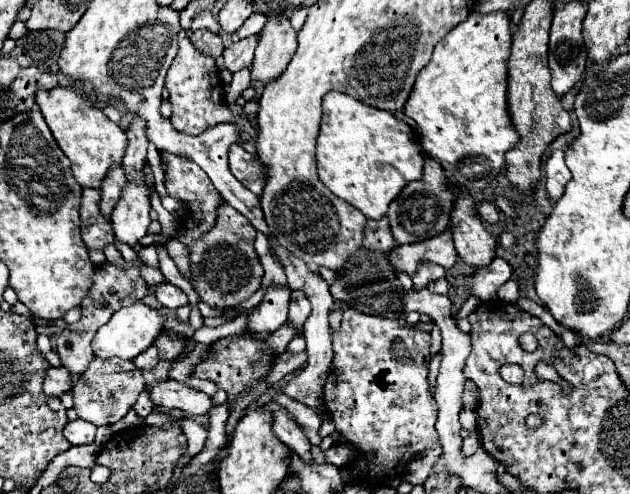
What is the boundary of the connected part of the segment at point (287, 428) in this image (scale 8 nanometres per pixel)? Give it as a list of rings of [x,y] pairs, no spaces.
[[[268,403],[266,409],[272,411],[274,415],[274,433],[276,437],[288,445],[298,457],[302,457],[302,461],[312,461],[312,455],[310,455],[310,441],[308,437],[302,433],[300,425],[294,421],[294,417],[290,417],[290,413],[286,411],[286,407],[278,405],[278,403]]]

